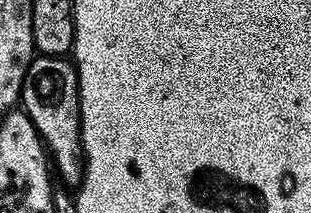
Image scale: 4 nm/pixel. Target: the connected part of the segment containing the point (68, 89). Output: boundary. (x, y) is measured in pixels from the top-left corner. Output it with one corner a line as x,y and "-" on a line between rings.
60,55
34,57
27,77
23,77
20,106
45,144
56,178
61,178
66,188
80,187
85,176
85,150
81,144
81,98
76,66

